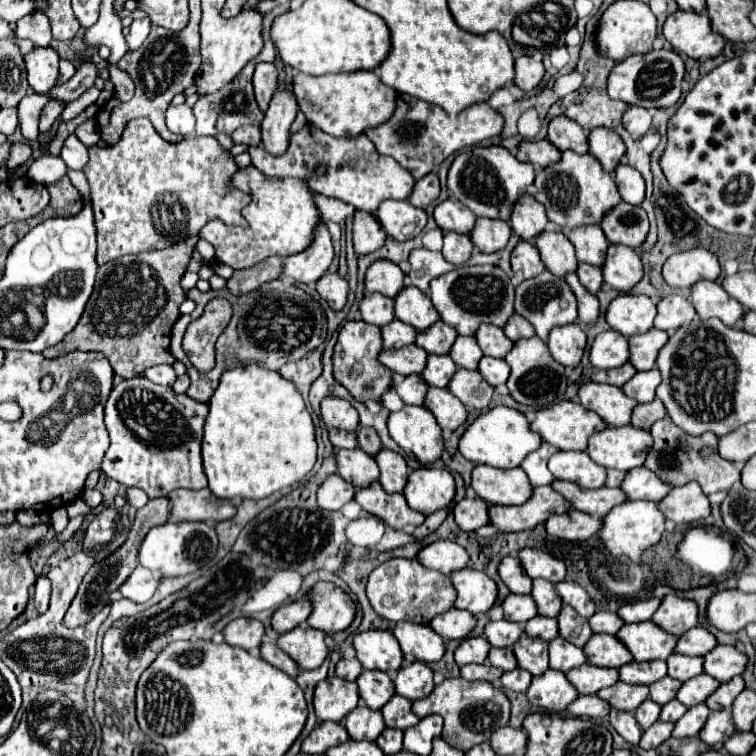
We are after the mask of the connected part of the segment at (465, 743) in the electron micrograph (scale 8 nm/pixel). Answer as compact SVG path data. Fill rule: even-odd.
M448 678L442 684L434 686L434 690L412 704L412 712L418 718L430 716L430 714L440 714L444 718L444 730L442 730L442 738L458 748L458 750L470 750L476 744L488 742L492 732L496 728L502 728L508 724L510 718L510 700L506 698L506 694L502 690L494 690L494 698L492 700L474 700L474 698L466 698L464 690L468 688L468 682L464 678Z

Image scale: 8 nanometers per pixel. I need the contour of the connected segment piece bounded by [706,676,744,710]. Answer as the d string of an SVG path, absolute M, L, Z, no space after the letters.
M734 676L732 680L724 682L718 686L718 690L714 694L708 696L706 700L706 706L710 710L724 710L724 708L730 708L734 698L744 690L744 680L740 676Z

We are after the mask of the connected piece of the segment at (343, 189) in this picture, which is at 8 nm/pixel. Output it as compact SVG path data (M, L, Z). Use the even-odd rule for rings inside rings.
M308 124L300 128L300 132L294 132L290 138L290 148L284 156L270 156L260 146L246 150L252 158L252 164L266 176L278 176L278 178L306 178L310 184L310 190L320 192L324 196L340 198L348 204L352 204L356 210L376 212L378 204L382 200L406 200L414 188L414 178L408 170L404 170L396 160L388 156L380 156L374 148L374 144L366 136L356 136L356 140L346 138L334 138L326 132L320 132L314 124ZM318 166L326 166L324 174L316 174Z

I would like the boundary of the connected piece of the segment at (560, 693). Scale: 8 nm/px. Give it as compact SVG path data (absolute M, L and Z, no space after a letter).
M552 668L540 676L534 676L526 692L526 698L532 706L540 706L550 712L564 712L576 696L578 692L572 688L572 684L568 684L566 676Z

